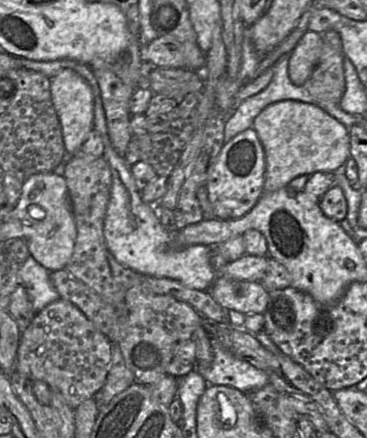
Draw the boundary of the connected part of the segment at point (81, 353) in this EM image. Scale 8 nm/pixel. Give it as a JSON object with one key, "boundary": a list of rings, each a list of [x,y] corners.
{"boundary":[[[59,299],[36,314],[29,327],[22,333],[18,350],[16,371],[33,381],[46,382],[52,392],[62,395],[64,401],[74,410],[85,400],[93,398],[105,385],[112,362],[113,344],[96,326],[71,302]]]}

